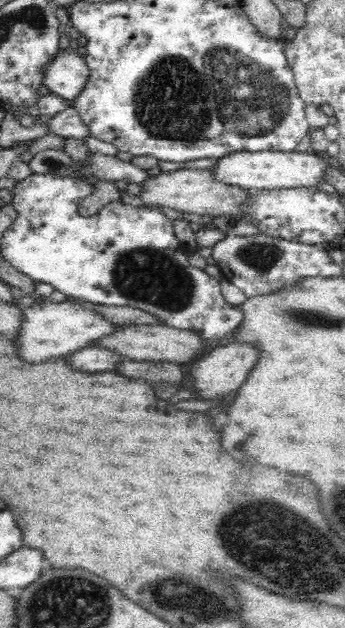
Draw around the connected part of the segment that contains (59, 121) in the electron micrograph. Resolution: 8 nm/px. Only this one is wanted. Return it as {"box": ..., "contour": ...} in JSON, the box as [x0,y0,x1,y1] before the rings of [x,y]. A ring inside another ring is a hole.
{"box":[25,106,91,140],"contour":[[[68,106],[47,119],[44,118],[42,113],[39,113],[35,117],[27,118],[25,121],[31,126],[45,124],[48,133],[52,132],[54,136],[60,136],[64,139],[78,138],[78,140],[83,140],[86,136],[91,135],[78,113]]]}

